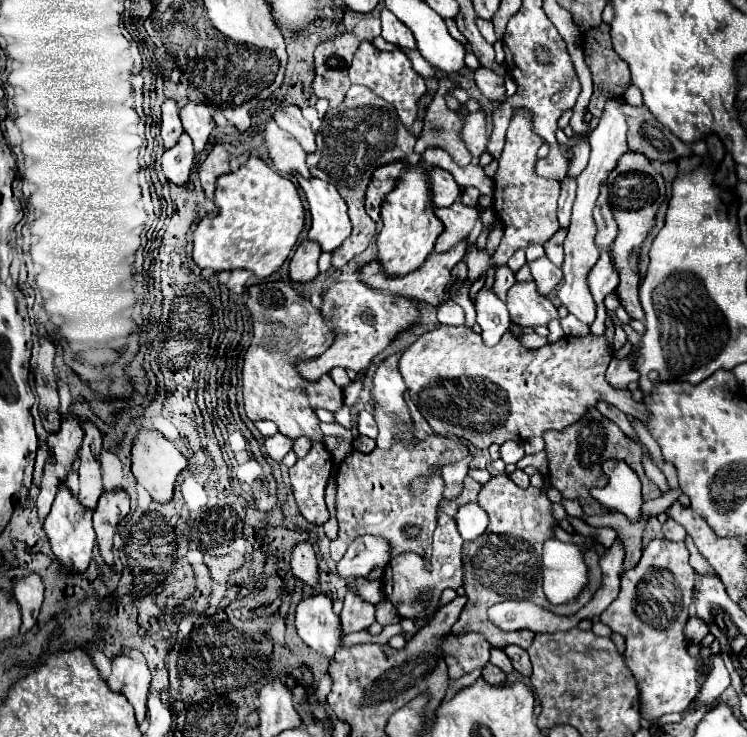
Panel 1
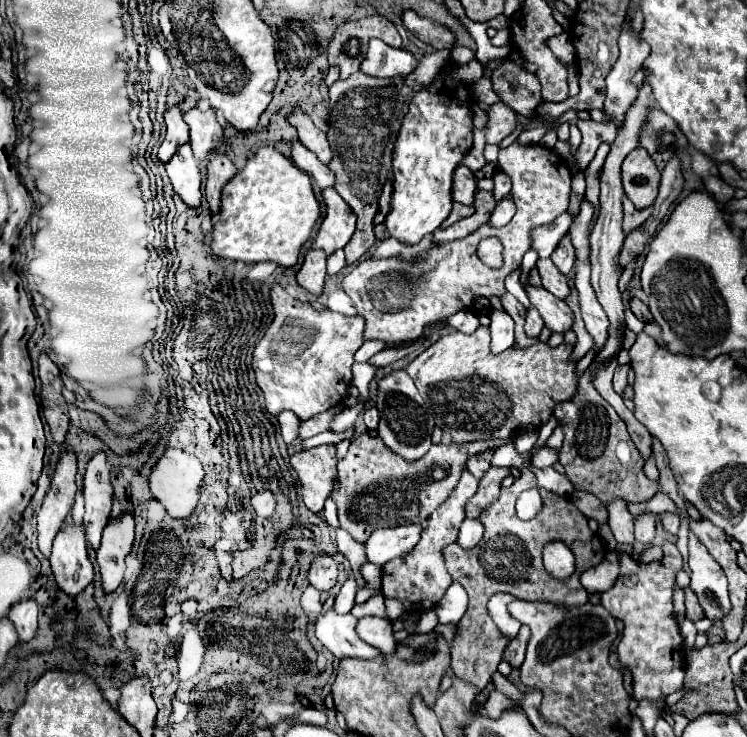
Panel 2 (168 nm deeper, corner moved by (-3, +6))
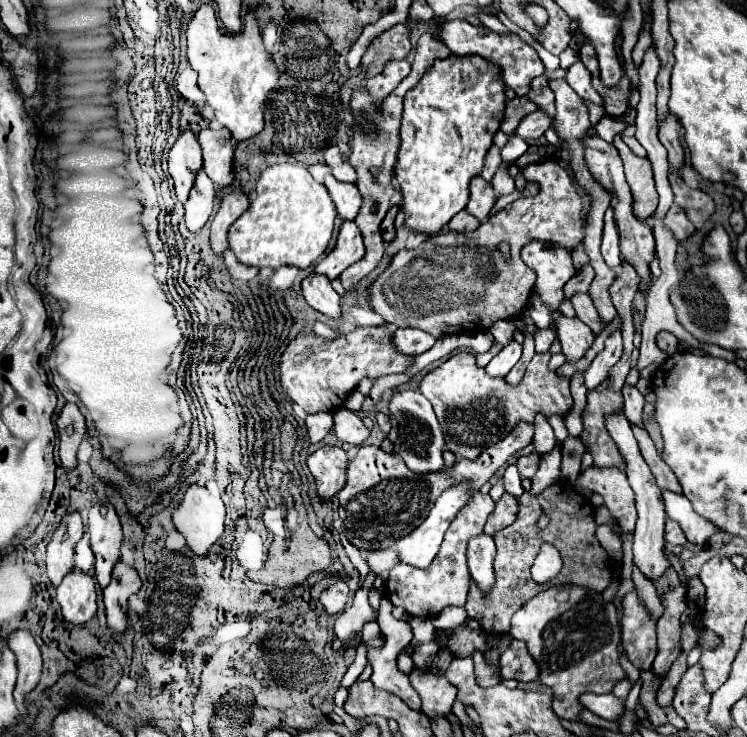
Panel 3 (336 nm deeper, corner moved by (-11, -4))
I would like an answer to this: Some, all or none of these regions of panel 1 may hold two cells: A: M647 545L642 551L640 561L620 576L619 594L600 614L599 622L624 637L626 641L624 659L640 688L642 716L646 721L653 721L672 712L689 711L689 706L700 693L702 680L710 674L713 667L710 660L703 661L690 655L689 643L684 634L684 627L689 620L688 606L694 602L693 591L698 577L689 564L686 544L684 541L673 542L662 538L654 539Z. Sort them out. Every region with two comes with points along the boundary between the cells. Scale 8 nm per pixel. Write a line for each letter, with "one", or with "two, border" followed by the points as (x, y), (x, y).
A: one

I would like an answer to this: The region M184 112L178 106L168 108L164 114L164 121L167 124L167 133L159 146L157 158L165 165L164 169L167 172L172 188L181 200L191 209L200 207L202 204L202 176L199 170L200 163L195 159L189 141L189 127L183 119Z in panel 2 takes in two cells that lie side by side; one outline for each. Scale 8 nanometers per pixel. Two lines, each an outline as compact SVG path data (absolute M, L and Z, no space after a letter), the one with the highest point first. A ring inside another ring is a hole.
M173 106L165 111L164 121L167 124L167 133L157 152L157 158L163 164L167 164L171 160L180 146L188 144L189 127L183 116L184 112L178 106Z
M190 144L180 146L177 153L164 165L172 188L179 198L191 209L203 205L200 163L195 159Z

